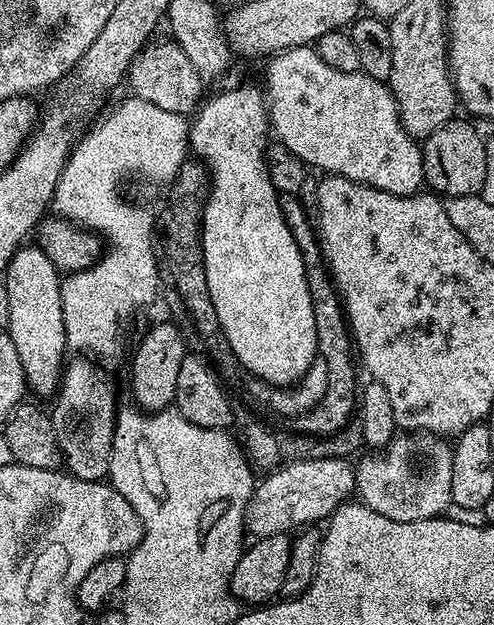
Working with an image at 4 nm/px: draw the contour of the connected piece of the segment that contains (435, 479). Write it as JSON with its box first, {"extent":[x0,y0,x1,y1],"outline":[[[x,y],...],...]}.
{"extent":[355,432,453,522],"outline":[[[401,432],[387,448],[370,454],[373,455],[361,463],[358,461],[355,466],[355,490],[360,501],[379,512],[379,516],[387,516],[387,520],[396,522],[414,522],[444,515],[445,509],[453,501],[453,447],[442,435],[432,432]]]}

